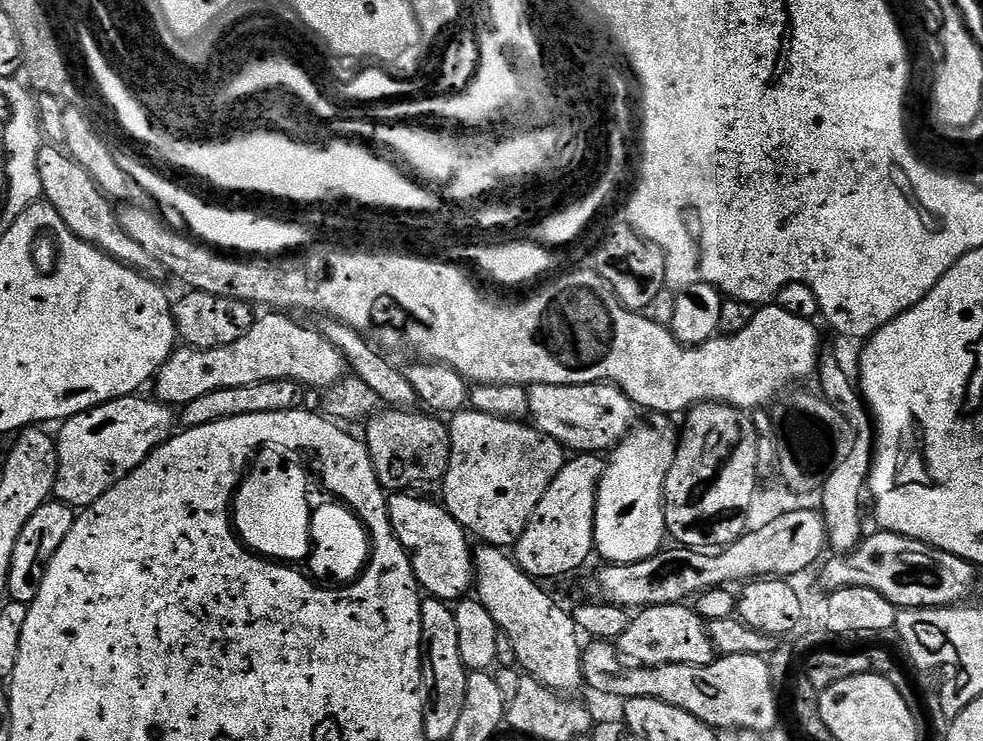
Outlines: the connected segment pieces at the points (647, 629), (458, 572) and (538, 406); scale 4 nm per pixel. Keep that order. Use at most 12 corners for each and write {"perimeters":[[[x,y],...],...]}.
{"perimeters":[[[684,602],[639,609],[620,635],[625,661],[706,666],[706,621]],[[416,495],[388,496],[421,589],[459,601],[474,584],[466,529]],[[607,382],[534,384],[534,427],[576,454],[615,449],[632,399]]]}

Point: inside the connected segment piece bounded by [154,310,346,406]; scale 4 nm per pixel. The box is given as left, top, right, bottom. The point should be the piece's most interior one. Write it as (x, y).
(275, 347)

